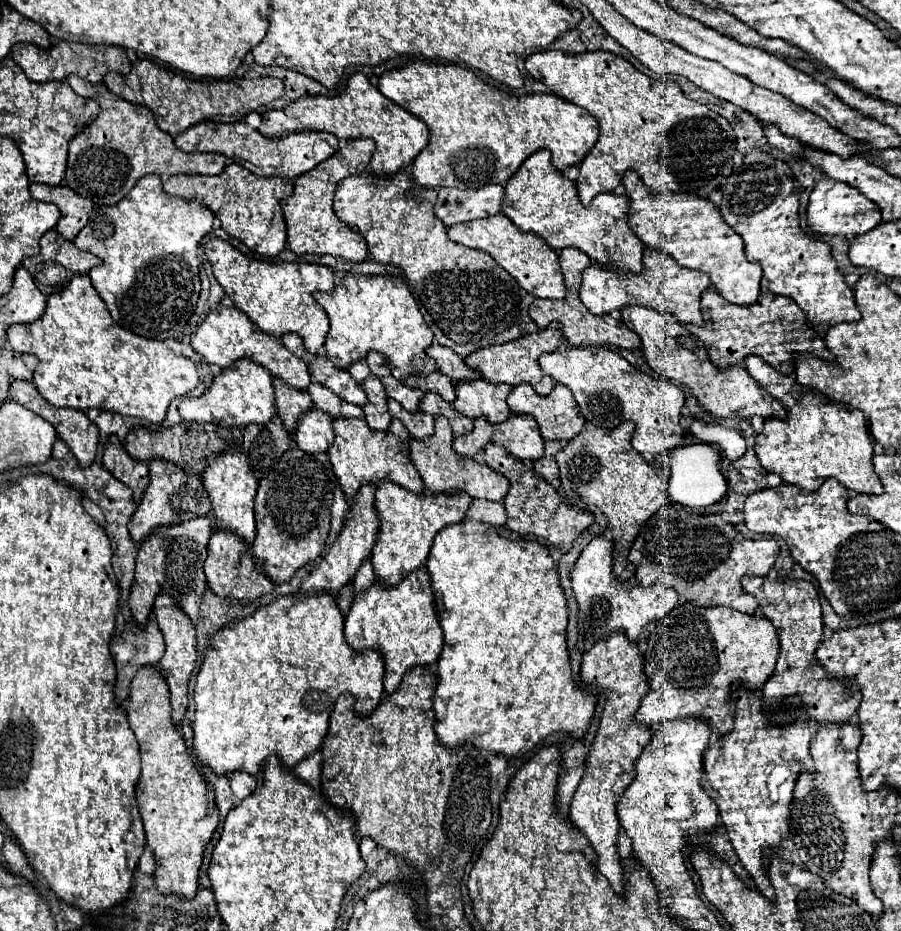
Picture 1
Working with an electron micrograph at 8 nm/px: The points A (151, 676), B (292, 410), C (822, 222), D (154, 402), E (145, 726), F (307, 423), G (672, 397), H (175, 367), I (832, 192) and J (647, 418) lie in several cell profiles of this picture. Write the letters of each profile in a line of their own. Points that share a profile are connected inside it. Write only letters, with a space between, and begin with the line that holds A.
A E
B
C I
D H
F
G J

